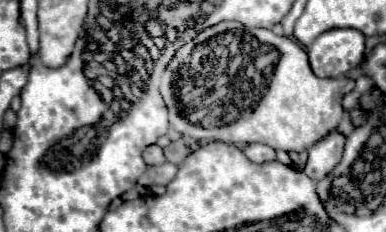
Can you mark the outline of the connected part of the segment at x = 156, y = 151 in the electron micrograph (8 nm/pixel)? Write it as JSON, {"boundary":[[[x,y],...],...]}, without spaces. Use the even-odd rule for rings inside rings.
{"boundary":[[[149,145],[143,151],[143,157],[145,157],[147,165],[161,165],[161,163],[165,163],[165,155],[163,155],[163,149],[159,145]]]}

